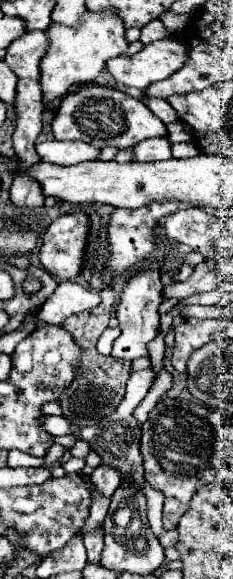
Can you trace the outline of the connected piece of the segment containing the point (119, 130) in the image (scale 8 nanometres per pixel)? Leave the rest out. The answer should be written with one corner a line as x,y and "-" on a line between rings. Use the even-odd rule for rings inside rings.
84,84
76,92
68,94
60,108
54,112
52,134
56,140
82,140
96,148
116,146
128,148
140,140
166,136
166,126
160,118
150,114
150,108
118,88
106,88
100,84

